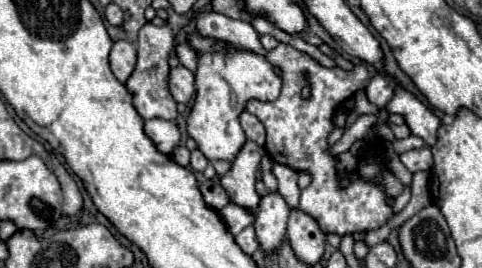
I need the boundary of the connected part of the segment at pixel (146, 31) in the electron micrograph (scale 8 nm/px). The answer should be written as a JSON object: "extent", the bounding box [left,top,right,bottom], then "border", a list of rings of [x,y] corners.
{"extent":[126,23,176,119],"border":[[[146,23],[140,31],[138,31],[138,63],[134,73],[130,75],[130,79],[126,81],[128,91],[134,97],[134,107],[140,113],[142,119],[176,119],[176,101],[172,99],[166,79],[168,79],[168,55],[174,49],[174,35],[172,29],[164,23],[160,27]]]}

